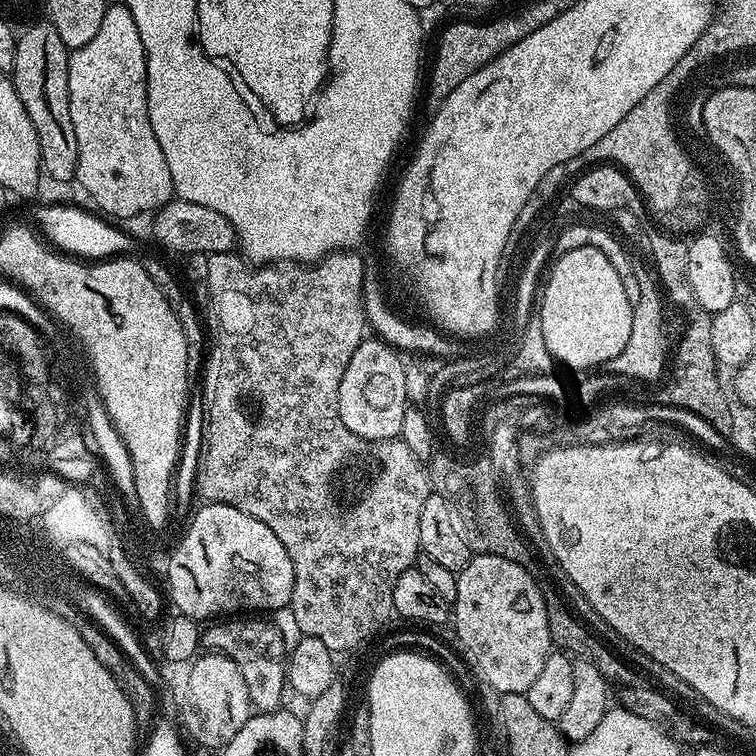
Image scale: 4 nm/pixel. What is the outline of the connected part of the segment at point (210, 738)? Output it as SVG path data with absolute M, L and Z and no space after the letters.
M220 653L199 655L189 670L186 692L182 698L184 726L191 738L202 747L222 750L252 715L246 680L238 666Z

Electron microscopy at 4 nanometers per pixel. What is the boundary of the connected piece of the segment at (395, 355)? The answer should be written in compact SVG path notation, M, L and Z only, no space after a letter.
M366 338L354 350L354 358L346 366L346 374L342 374L342 382L338 386L338 414L346 426L346 430L354 430L358 438L367 440L394 440L402 430L404 409L409 407L406 396L405 379L403 378L404 360L401 353L377 338Z

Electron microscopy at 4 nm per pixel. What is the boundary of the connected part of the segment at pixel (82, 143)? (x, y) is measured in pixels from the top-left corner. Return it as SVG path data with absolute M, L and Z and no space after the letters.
M123 2L109 3L104 11L102 26L98 26L98 34L86 42L86 46L75 49L68 57L68 93L70 94L70 118L74 121L74 134L78 137L78 166L75 178L86 186L87 191L94 198L97 209L105 217L121 218L126 215L140 214L143 211L156 212L173 199L172 179L170 166L166 166L166 154L162 154L162 146L158 146L158 138L154 138L154 126L150 126L148 113L148 59L142 46L142 37L138 34L138 26L134 26L134 14L130 14L128 7Z

